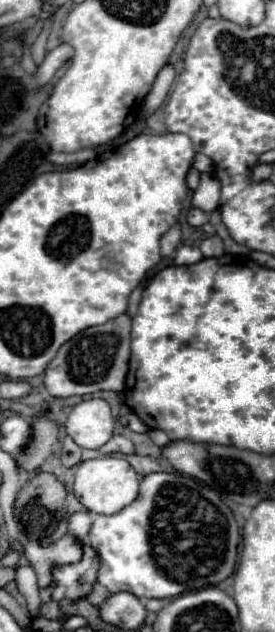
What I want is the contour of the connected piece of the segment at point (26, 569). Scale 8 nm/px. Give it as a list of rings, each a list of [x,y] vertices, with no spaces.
[[[18,566],[18,570],[16,570],[16,582],[18,582],[20,592],[26,598],[36,598],[36,594],[40,592],[32,566]]]

